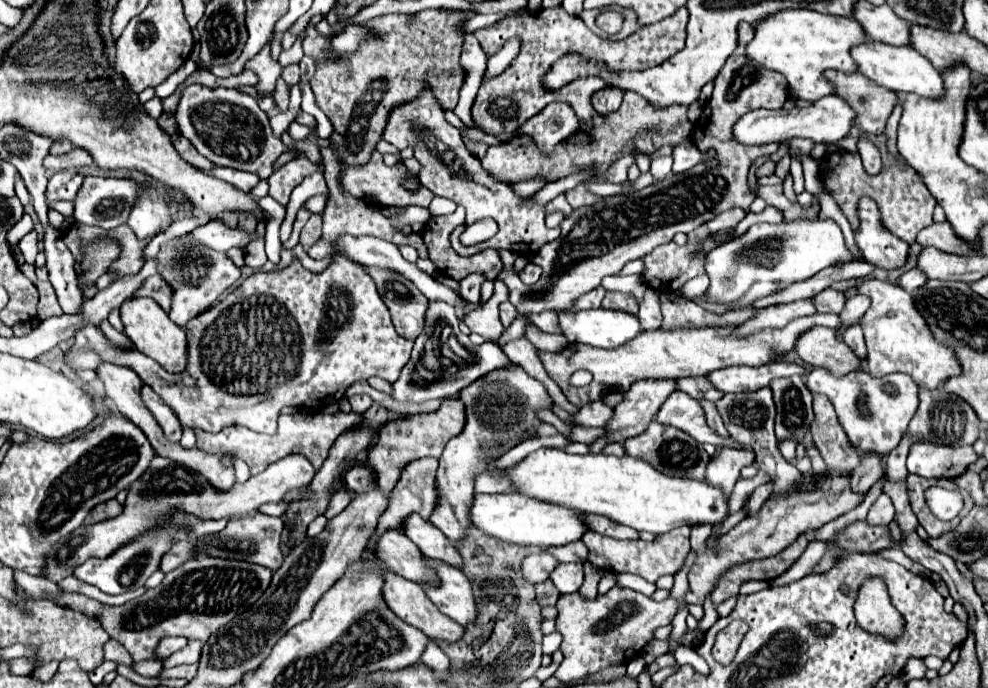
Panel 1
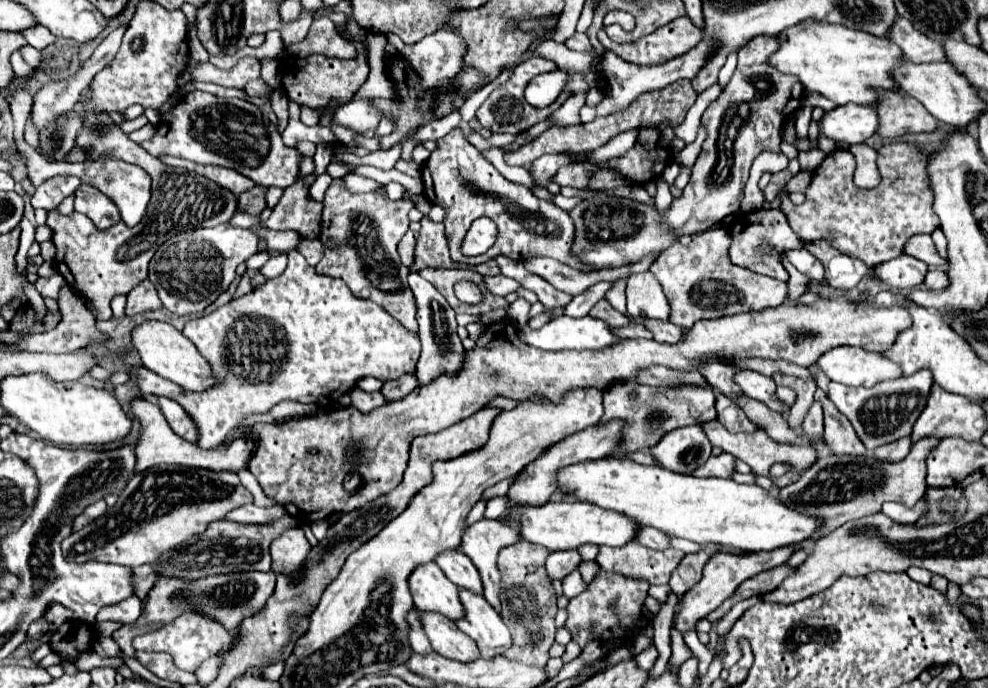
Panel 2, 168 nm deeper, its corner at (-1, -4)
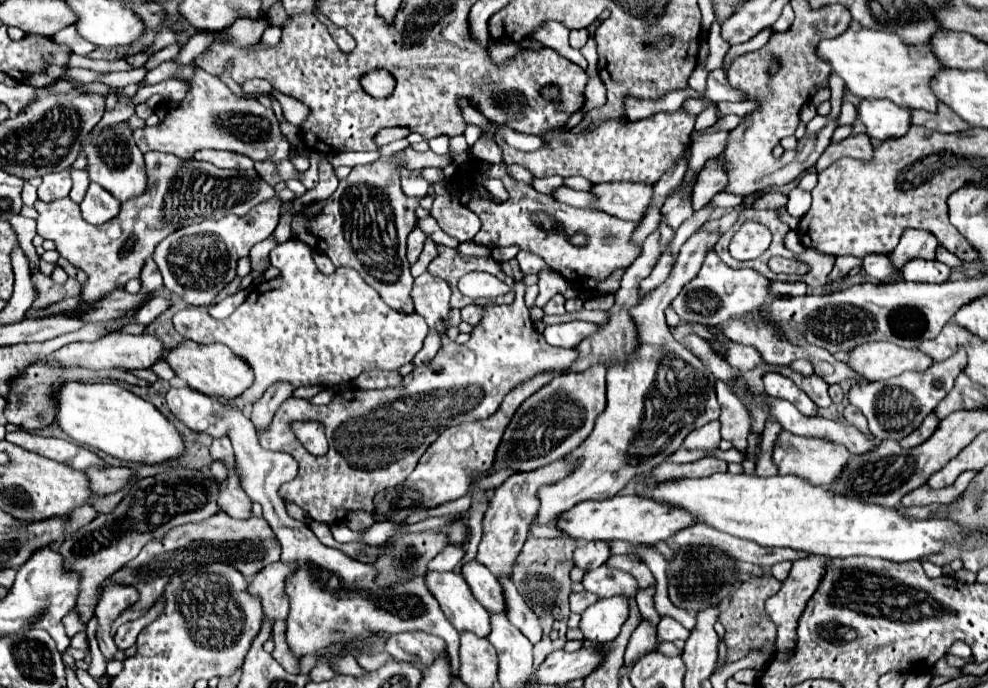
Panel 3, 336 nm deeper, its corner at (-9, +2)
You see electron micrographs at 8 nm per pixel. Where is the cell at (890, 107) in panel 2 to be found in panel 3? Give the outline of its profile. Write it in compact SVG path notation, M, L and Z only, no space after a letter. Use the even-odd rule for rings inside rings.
M939 103L937 113L927 111L911 111L913 125L921 125L939 133L961 133L971 129L969 123L965 123L953 109L949 109L945 103Z

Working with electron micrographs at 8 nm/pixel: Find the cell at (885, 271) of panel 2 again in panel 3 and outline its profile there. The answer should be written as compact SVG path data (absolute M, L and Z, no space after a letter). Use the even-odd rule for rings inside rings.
M913 259L911 263L903 265L901 275L905 281L915 283L945 283L951 277L951 269L939 261Z

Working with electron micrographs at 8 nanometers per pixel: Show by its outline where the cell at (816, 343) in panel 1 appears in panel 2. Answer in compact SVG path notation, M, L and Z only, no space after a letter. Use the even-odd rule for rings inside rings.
M833 347L817 359L817 367L831 381L855 387L873 387L901 375L901 369L893 361L887 361L881 353L871 353L859 347Z

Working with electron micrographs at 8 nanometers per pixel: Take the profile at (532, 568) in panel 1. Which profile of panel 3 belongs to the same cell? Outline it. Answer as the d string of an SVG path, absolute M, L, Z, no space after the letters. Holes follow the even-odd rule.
M585 543L575 549L575 565L583 571L591 571L607 563L611 557L609 543Z

